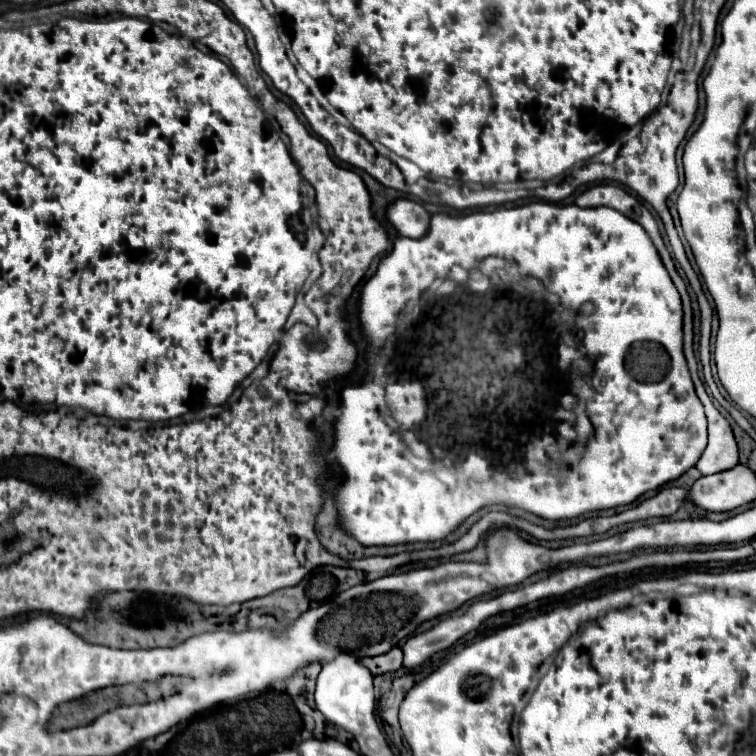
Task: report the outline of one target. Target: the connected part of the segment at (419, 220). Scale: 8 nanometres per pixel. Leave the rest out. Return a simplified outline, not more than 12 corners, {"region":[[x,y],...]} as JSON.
{"region":[[414,200],[386,208],[388,224],[406,238],[420,238],[430,214]]}

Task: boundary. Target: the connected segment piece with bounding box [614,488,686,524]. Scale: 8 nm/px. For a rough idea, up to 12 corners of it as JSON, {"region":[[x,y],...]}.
{"region":[[662,488],[640,506],[614,516],[618,524],[670,516],[684,488]]}

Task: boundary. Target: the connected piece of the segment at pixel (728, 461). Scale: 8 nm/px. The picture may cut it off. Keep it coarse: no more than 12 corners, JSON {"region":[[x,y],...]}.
{"region":[[692,344],[684,348],[692,382],[708,418],[708,446],[696,468],[702,474],[738,464],[732,428],[714,408],[698,378]]}

